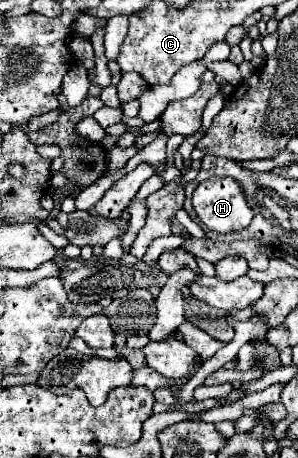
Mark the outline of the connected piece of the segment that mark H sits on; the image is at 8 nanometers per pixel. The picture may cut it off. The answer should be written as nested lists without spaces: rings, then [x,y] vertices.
[[[230,177],[202,181],[192,195],[192,203],[200,221],[216,233],[242,231],[253,218],[240,183]]]

